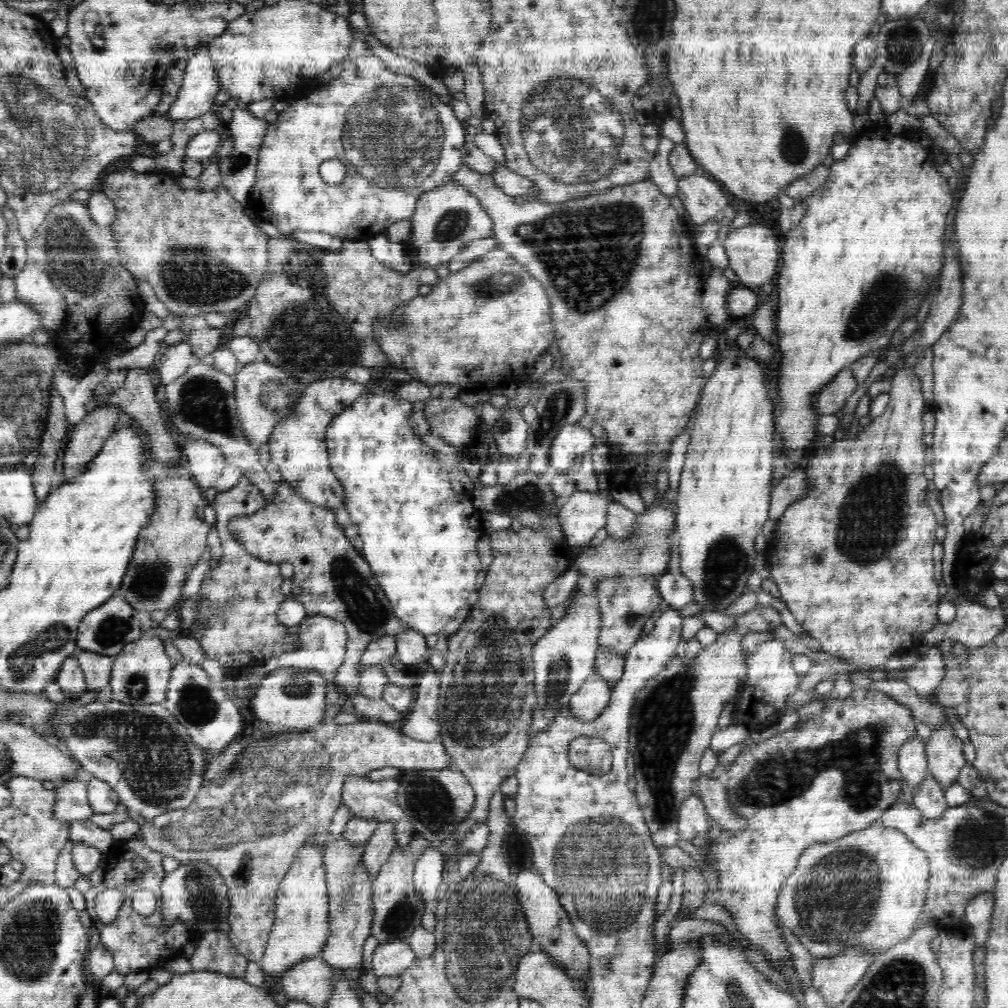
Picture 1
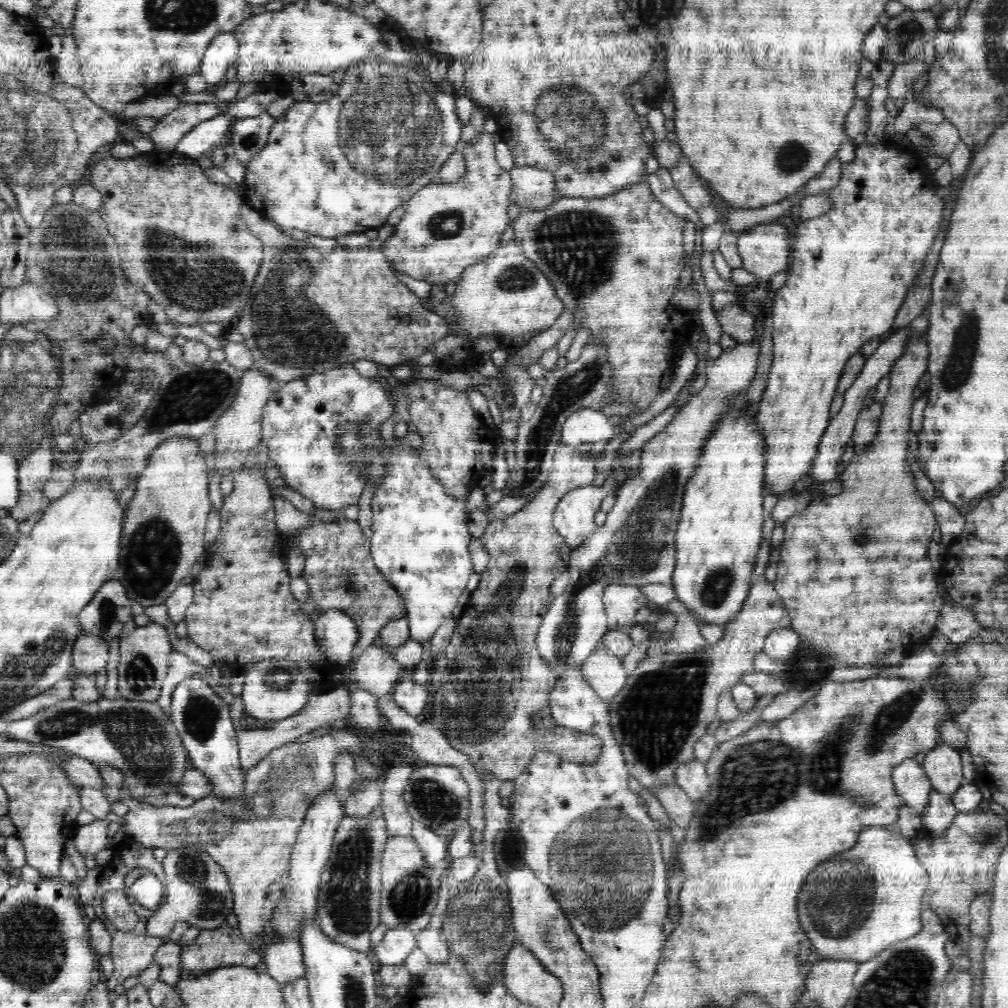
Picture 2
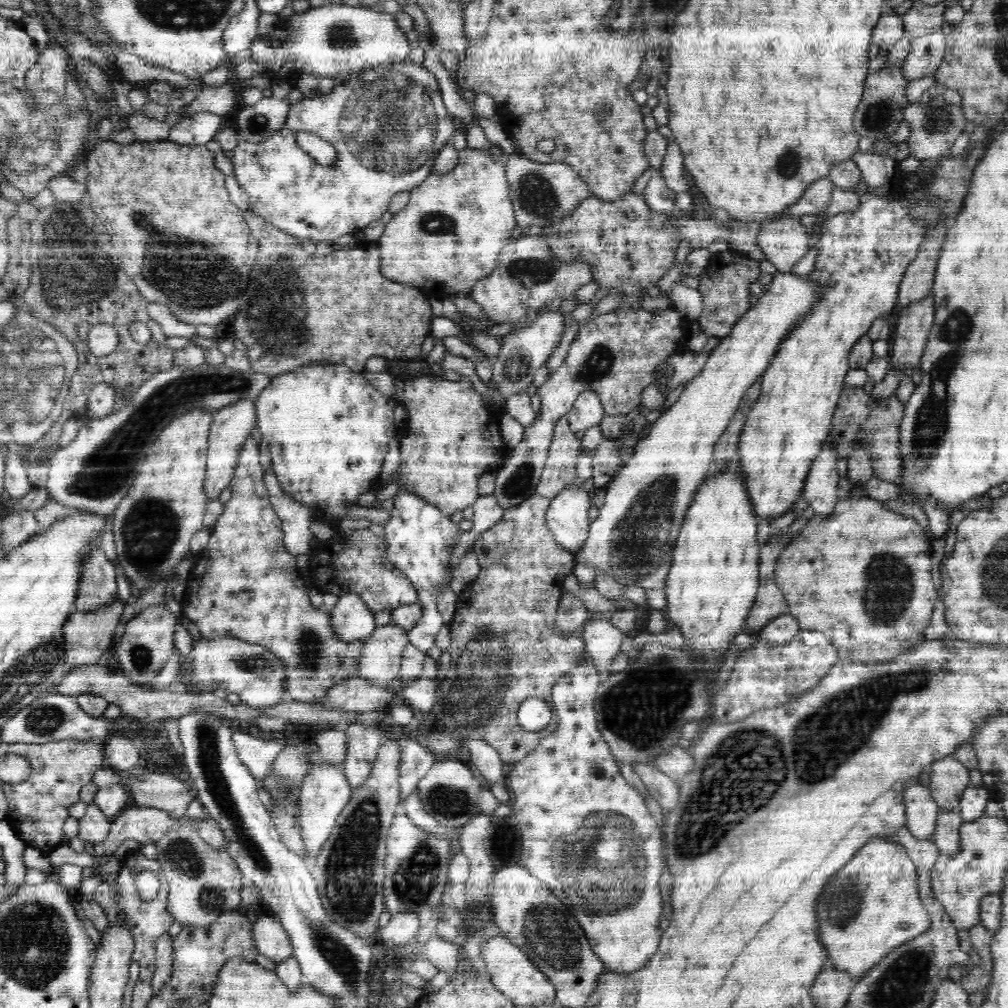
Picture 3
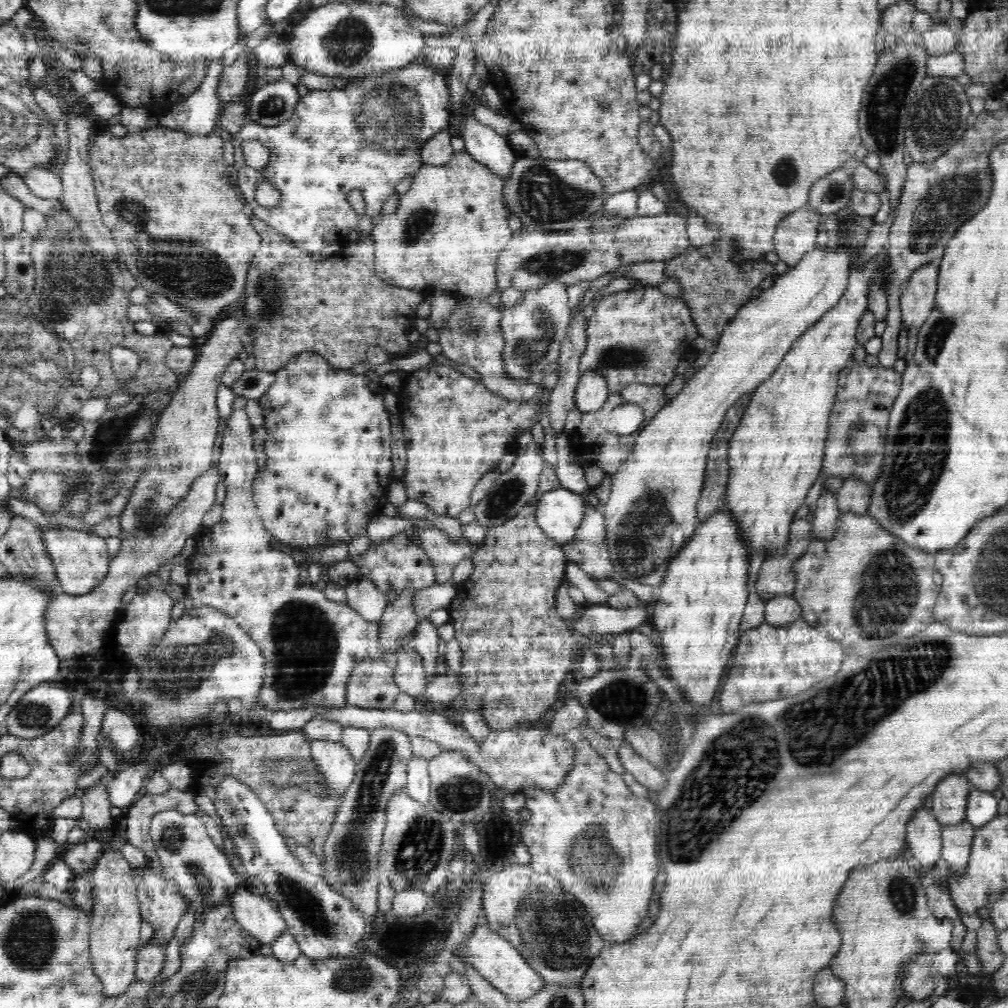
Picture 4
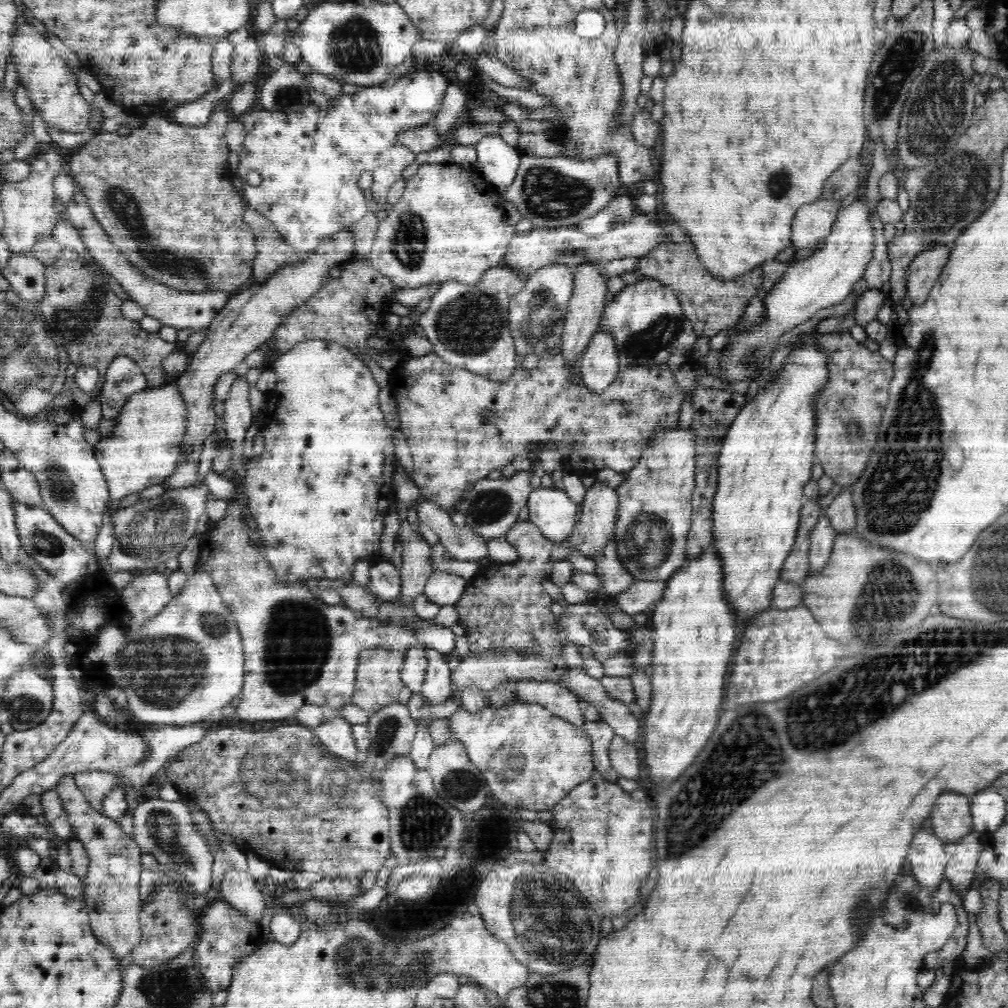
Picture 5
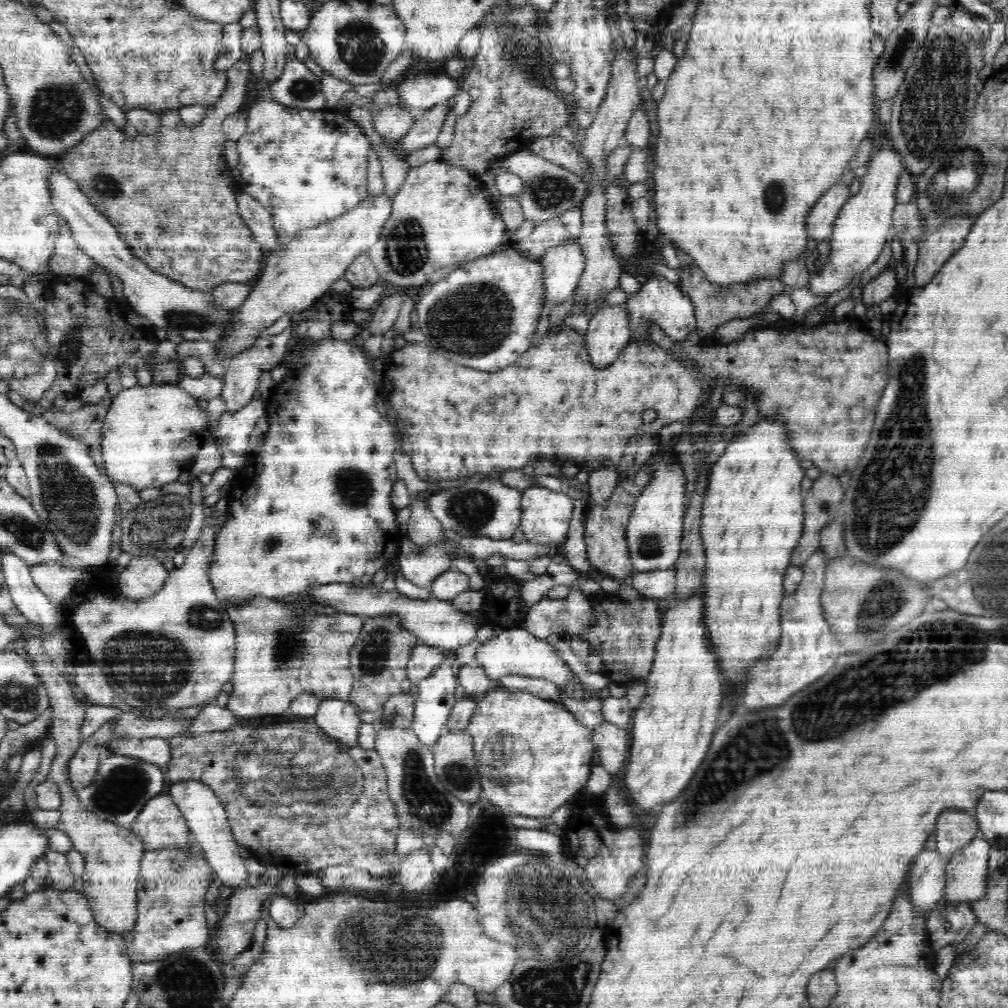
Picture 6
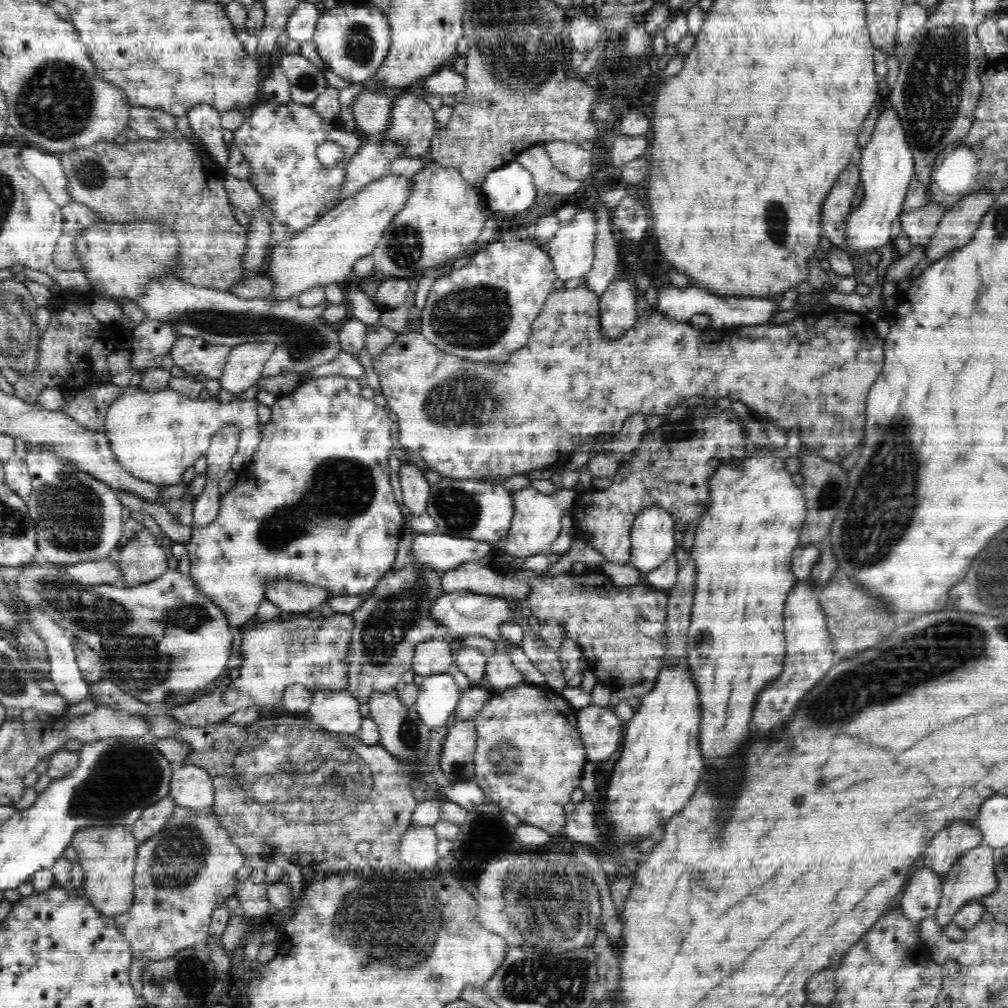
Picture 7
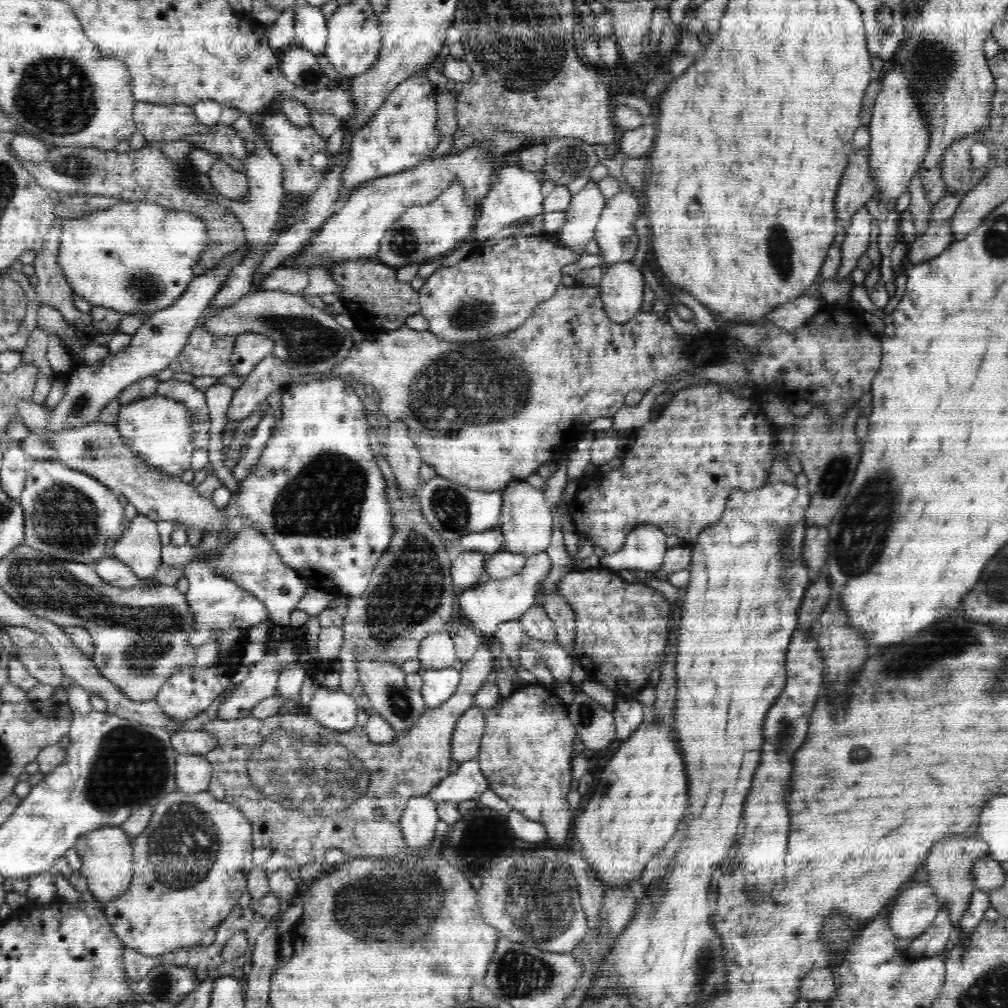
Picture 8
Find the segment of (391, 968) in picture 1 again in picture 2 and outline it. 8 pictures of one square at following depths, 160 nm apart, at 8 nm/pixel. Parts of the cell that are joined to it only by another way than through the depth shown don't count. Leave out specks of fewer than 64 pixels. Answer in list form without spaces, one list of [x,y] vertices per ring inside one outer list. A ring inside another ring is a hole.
[[[392,928],[384,933],[374,951],[381,965],[401,964],[417,946],[416,933],[409,928]]]

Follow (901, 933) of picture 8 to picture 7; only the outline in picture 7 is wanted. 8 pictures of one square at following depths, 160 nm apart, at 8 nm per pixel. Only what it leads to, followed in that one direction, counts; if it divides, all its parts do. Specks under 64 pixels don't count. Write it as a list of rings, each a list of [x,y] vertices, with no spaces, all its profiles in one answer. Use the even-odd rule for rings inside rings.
[[[928,867],[914,869],[901,898],[904,917],[914,923],[935,917],[941,901],[942,884],[943,879]]]

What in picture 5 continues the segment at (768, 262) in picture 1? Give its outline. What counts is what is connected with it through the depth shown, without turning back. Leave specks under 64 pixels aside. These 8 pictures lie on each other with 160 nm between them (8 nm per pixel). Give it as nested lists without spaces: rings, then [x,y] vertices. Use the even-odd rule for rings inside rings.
[[[816,199],[802,206],[793,220],[793,243],[797,250],[814,249],[816,244],[831,233],[836,220],[840,200]]]

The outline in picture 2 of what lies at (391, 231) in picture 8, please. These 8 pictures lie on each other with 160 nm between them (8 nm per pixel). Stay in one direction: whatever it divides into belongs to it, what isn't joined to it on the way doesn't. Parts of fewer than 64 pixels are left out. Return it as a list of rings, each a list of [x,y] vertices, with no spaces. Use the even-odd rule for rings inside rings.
[[[480,132],[467,143],[460,142],[456,150],[464,155],[466,163],[466,174],[463,178],[453,184],[437,181],[418,190],[405,205],[405,213],[395,226],[392,236],[380,243],[382,252],[392,265],[392,270],[399,270],[412,278],[425,280],[431,286],[434,284],[445,286],[449,281],[456,282],[465,268],[486,260],[500,247],[501,236],[510,222],[508,203],[512,178],[510,171],[502,169],[496,163],[492,134]]]

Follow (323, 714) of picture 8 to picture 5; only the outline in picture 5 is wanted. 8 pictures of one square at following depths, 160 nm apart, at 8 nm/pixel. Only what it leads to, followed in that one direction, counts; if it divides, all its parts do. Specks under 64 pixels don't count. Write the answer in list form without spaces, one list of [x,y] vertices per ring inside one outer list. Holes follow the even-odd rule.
[[[336,712],[312,731],[330,753],[345,757],[345,760],[356,760],[359,750],[353,737],[352,724],[344,721],[339,713]]]

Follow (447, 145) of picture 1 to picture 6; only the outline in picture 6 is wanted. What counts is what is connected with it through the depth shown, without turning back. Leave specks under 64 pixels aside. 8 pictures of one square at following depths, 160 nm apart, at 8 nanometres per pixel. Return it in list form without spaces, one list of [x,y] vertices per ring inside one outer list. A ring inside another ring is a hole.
[[[446,73],[426,74],[402,82],[402,90],[402,94],[396,92],[396,96],[400,98],[400,104],[397,106],[420,114],[444,100],[452,101],[461,91],[461,82],[454,77],[448,77]],[[274,100],[258,101],[244,114],[246,134],[237,140],[241,184],[246,192],[270,211],[273,227],[281,245],[298,232],[342,216],[366,198],[367,162],[372,156],[372,143],[348,113],[331,109],[289,109]]]

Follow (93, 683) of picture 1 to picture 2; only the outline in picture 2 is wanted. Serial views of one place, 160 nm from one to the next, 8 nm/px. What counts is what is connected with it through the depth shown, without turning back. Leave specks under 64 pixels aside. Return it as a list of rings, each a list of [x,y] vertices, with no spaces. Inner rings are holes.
[[[78,630],[78,638],[72,648],[73,670],[93,676],[106,669],[110,658],[108,652],[110,646],[105,640]]]

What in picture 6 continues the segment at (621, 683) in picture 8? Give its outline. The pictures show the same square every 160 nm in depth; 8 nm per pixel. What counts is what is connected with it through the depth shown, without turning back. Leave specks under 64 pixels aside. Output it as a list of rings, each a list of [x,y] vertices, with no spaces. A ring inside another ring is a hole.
[[[610,596],[592,598],[594,624],[586,628],[580,636],[590,644],[603,659],[606,678],[616,682],[630,682],[634,678],[646,678],[653,668],[658,639],[662,632],[662,616],[658,608],[658,599],[640,600],[640,602],[620,602]]]

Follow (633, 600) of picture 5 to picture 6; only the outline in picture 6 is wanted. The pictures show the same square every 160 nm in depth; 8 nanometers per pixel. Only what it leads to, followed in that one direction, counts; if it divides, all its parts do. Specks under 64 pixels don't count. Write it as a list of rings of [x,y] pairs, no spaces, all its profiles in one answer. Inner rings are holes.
[[[674,568],[634,573],[630,579],[632,587],[638,595],[664,601],[670,600],[677,586]]]

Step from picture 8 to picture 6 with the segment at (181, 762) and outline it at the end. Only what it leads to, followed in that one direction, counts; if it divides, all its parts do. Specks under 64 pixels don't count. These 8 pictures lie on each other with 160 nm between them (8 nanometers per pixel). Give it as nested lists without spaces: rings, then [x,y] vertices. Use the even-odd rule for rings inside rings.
[[[184,780],[176,784],[171,783],[169,795],[186,819],[193,838],[204,849],[208,862],[216,869],[220,886],[229,886],[235,891],[244,888],[247,885],[245,881],[249,873],[246,870],[246,860],[238,853],[238,844],[234,840],[233,832],[227,821],[226,808],[214,791],[202,781]]]

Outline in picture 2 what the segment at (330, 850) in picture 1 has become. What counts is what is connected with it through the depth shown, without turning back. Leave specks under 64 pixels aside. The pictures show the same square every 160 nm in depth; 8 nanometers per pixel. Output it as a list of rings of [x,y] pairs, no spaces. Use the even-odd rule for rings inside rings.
[[[380,804],[372,815],[366,818],[346,815],[336,831],[330,856],[320,874],[320,888],[318,894],[318,912],[316,919],[322,932],[334,942],[349,946],[356,952],[368,952],[370,950],[370,932],[380,924],[379,912],[381,906],[382,884],[382,859],[389,836],[386,830],[386,821]]]

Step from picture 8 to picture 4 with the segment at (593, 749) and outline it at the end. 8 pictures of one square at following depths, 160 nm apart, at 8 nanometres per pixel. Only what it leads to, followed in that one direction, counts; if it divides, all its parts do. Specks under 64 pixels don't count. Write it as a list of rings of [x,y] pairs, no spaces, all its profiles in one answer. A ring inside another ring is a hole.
[[[628,742],[618,743],[617,751],[626,772],[632,774],[650,792],[660,792],[666,786],[667,777],[664,777],[661,769],[657,769],[649,760],[640,756]]]

